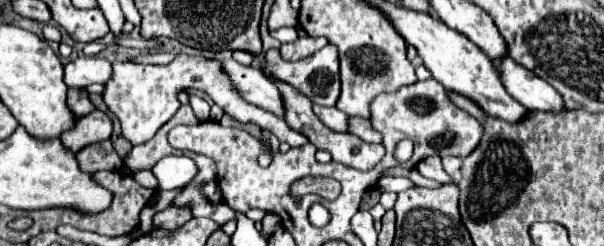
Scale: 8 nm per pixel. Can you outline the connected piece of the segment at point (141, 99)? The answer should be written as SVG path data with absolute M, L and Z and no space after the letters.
M181 54L173 62L165 66L145 66L145 64L131 64L131 62L113 62L113 74L109 82L105 84L101 96L107 108L119 118L123 138L127 138L133 146L143 144L151 140L157 130L169 122L181 106L179 103L179 92L187 88L199 88L207 92L215 104L219 104L225 114L237 118L239 122L253 122L269 132L273 132L279 142L287 142L291 146L303 146L307 144L307 136L291 130L283 118L275 118L275 114L267 114L265 110L259 110L257 106L251 106L249 102L243 102L239 98L237 90L231 86L229 78L221 72L221 66L217 60L209 60L203 56L187 56Z

